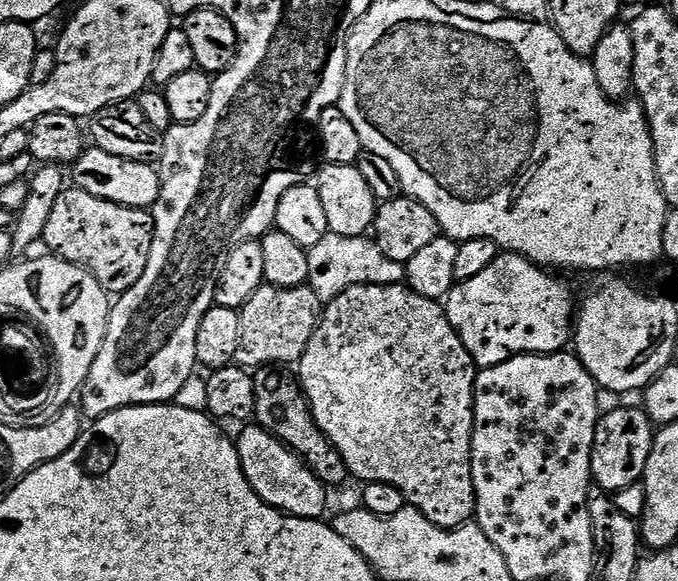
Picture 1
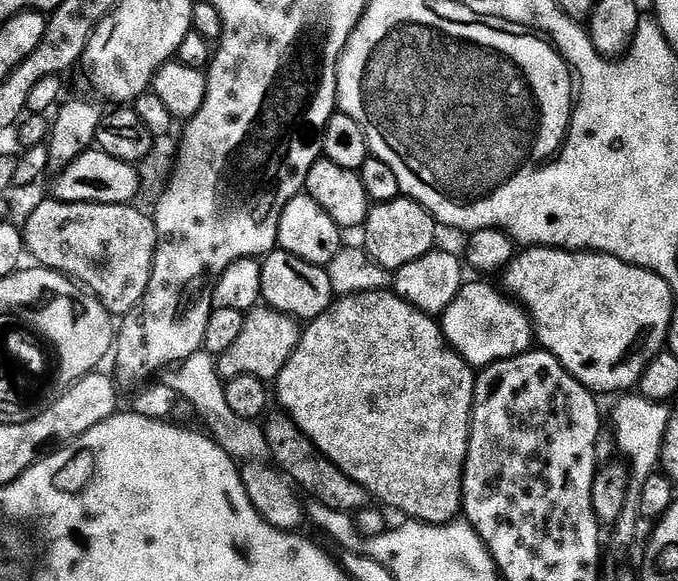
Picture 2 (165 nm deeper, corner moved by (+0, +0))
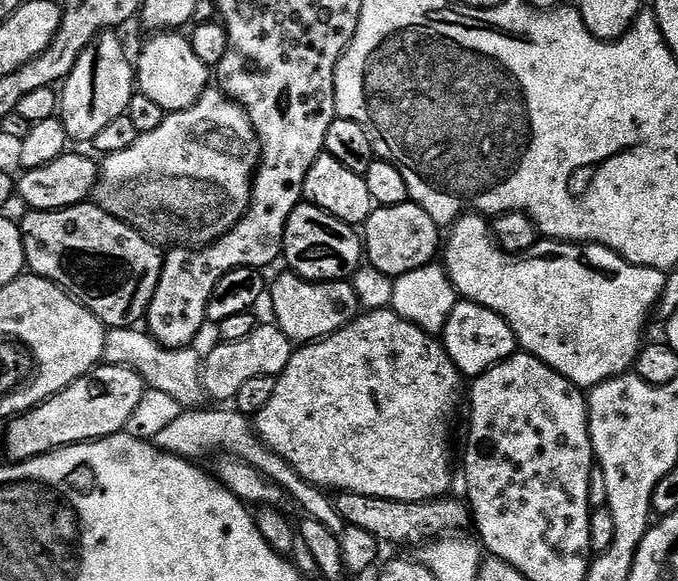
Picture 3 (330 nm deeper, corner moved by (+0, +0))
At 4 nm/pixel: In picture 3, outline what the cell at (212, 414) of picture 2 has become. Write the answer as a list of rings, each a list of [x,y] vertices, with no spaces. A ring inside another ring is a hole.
[[[139,327],[109,328],[105,334],[105,350],[103,363],[114,366],[126,366],[134,370],[144,379],[145,385],[153,392],[170,394],[181,409],[199,409],[206,400],[202,386],[200,369],[202,367],[201,353],[195,352],[195,347],[163,348],[147,331]]]

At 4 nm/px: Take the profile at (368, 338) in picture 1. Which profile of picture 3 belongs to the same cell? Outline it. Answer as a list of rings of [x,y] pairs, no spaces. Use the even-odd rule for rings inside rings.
[[[391,307],[365,311],[361,315],[353,324],[345,323],[323,340],[305,343],[293,351],[286,370],[275,381],[277,384],[272,397],[265,402],[264,409],[256,418],[254,416],[254,431],[265,448],[280,455],[302,479],[321,490],[337,488],[335,491],[340,494],[352,492],[355,495],[373,496],[376,500],[393,500],[399,504],[427,504],[430,500],[447,497],[448,487],[452,484],[452,448],[448,445],[448,439],[452,436],[456,407],[460,404],[461,374],[435,335],[428,335],[410,321],[402,319]]]

